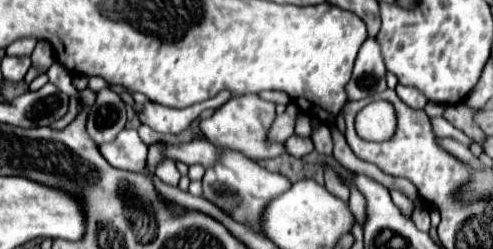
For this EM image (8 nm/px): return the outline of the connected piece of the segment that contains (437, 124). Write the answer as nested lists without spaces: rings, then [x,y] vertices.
[[[435,117],[435,119],[431,119],[431,123],[433,123],[433,131],[435,131],[437,137],[449,137],[449,139],[455,139],[455,141],[467,145],[467,147],[475,143],[475,141],[471,141],[463,131],[455,129],[455,127],[453,127],[447,119],[443,119],[443,117]]]

